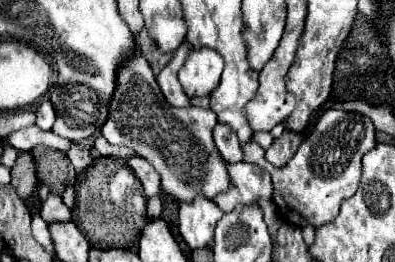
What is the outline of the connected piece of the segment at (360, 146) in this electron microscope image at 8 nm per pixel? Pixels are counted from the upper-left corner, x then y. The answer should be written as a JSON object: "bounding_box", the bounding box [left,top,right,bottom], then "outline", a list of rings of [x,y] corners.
{"bounding_box":[243,110,375,228],"outline":[[[325,110],[313,132],[299,146],[295,156],[281,168],[269,164],[265,160],[265,150],[249,140],[243,146],[243,160],[253,162],[259,168],[265,168],[273,180],[273,202],[281,212],[281,218],[299,228],[333,222],[339,206],[345,198],[353,196],[359,188],[361,178],[361,156],[369,152],[375,144],[375,128],[369,118],[357,112],[341,112],[341,110]]]}

